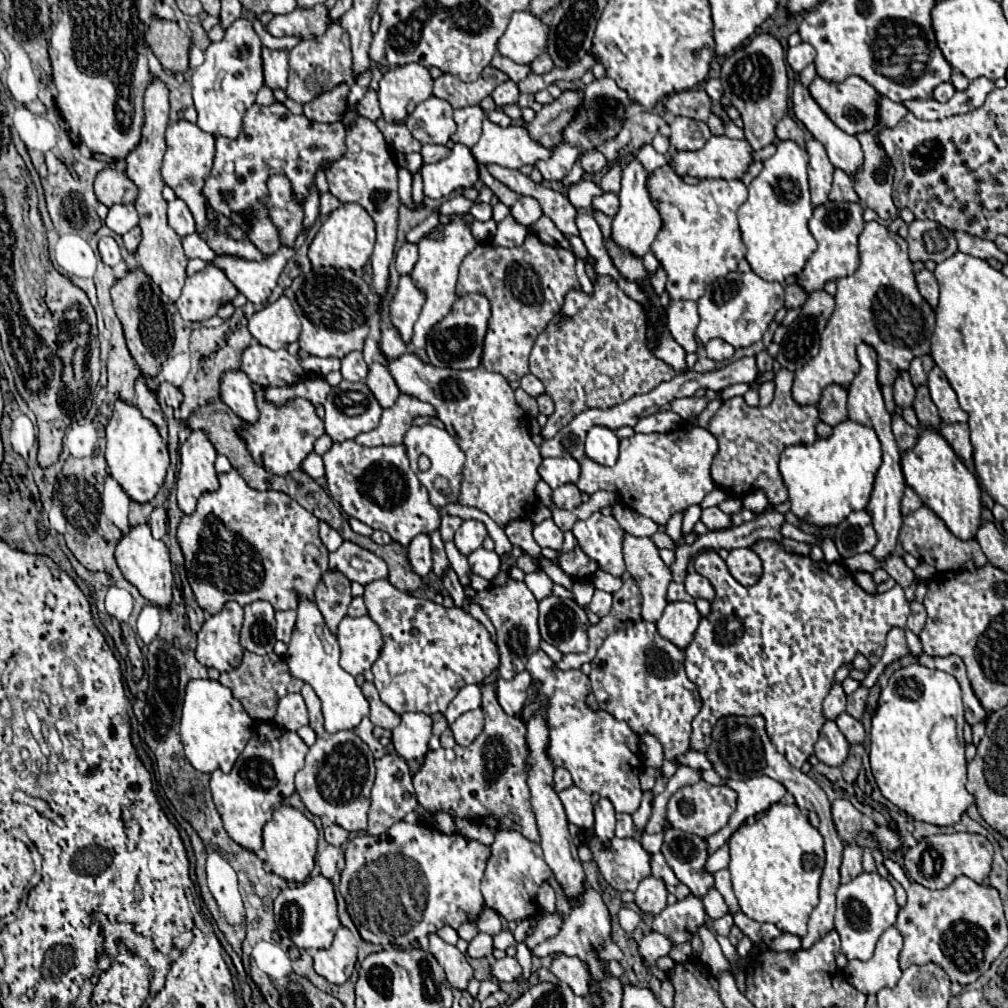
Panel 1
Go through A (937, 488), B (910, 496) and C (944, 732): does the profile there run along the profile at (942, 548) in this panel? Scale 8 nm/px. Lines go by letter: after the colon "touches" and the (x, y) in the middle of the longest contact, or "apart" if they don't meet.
A: touches (946, 524)
B: touches (913, 511)
C: apart

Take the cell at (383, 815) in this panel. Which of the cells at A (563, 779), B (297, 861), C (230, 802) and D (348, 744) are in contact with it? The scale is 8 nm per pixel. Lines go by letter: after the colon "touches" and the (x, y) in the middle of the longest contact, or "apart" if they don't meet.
A: apart
B: apart
C: apart
D: touches (370, 795)

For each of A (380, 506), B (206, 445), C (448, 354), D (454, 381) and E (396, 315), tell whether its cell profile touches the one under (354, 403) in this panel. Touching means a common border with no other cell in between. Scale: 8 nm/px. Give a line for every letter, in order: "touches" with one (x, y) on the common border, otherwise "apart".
A: touches (343, 441)
B: apart
C: apart
D: apart
E: apart

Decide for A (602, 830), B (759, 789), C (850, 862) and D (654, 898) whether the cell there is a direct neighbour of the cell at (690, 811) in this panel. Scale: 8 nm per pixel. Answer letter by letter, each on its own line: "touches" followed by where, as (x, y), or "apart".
A: apart
B: touches (733, 811)
C: apart
D: apart

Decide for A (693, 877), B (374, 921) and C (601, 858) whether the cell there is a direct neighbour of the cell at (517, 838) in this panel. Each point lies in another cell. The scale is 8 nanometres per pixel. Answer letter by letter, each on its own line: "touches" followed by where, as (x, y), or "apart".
A: apart
B: touches (483, 877)
C: apart

